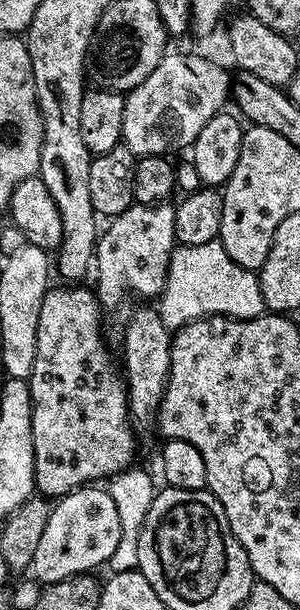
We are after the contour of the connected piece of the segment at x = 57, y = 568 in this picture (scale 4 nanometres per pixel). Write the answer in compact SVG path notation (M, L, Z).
M83 487L57 498L50 510L48 527L40 535L40 544L30 569L43 586L55 585L69 577L90 573L107 564L116 551L118 542L118 516L109 492L102 487Z

